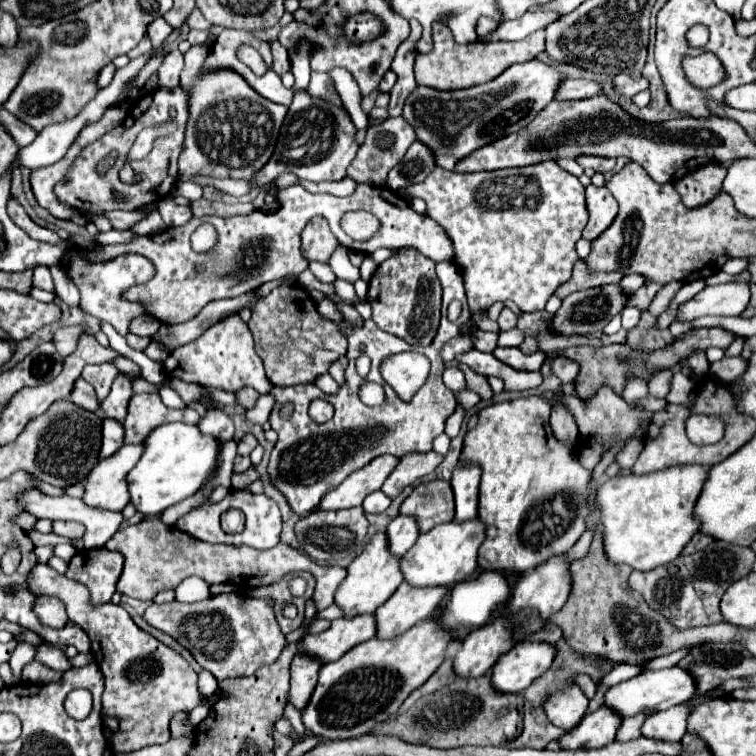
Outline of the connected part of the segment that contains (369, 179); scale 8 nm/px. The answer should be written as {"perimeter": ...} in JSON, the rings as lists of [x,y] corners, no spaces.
{"perimeter":[[[401,116],[397,118],[387,118],[381,124],[369,126],[365,142],[361,144],[355,160],[351,162],[347,176],[353,178],[359,184],[371,184],[371,186],[385,186],[387,180],[387,172],[399,164],[407,152],[407,148],[415,142],[415,130],[411,128],[411,124],[407,124],[407,120],[403,120]]]}

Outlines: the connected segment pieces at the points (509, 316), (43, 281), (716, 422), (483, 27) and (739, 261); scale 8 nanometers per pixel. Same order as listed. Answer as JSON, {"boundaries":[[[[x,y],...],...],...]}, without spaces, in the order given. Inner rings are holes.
{"boundaries":[[[[503,308],[503,310],[501,310],[501,314],[499,314],[497,324],[499,325],[499,330],[501,330],[501,332],[505,332],[505,330],[509,330],[509,328],[515,328],[515,326],[517,326],[517,316],[515,316],[509,308]]],[[[39,266],[39,268],[35,268],[35,274],[33,274],[33,286],[41,288],[41,290],[55,292],[53,278],[51,278],[51,272],[49,272],[47,266]]],[[[691,414],[687,420],[687,436],[695,444],[713,444],[719,442],[725,434],[725,424],[719,416],[711,414]]],[[[481,18],[481,20],[477,22],[477,36],[479,36],[481,40],[485,40],[485,38],[489,38],[489,36],[495,32],[495,28],[497,28],[497,22],[495,22],[495,20],[491,20],[491,18]]],[[[731,258],[731,260],[725,262],[723,272],[727,272],[727,274],[739,274],[739,272],[743,272],[747,268],[749,268],[749,258]]]]}

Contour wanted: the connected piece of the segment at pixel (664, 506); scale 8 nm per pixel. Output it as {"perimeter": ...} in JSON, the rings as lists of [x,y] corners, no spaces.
{"perimeter":[[[681,464],[639,476],[621,474],[607,480],[597,490],[607,558],[615,564],[629,564],[635,570],[653,570],[675,560],[699,530],[693,508],[705,480],[707,468],[697,464]]]}

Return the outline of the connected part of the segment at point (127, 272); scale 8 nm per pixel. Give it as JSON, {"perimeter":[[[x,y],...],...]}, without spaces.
{"perimeter":[[[71,250],[71,252],[65,254],[61,266],[65,268],[65,272],[69,274],[69,278],[77,284],[77,288],[81,292],[81,308],[85,312],[101,318],[103,322],[109,322],[121,336],[127,334],[129,322],[133,318],[145,314],[145,308],[140,303],[125,300],[121,294],[131,284],[147,282],[155,274],[155,268],[151,266],[151,262],[147,258],[143,258],[139,254],[123,254],[123,256],[117,256],[115,260],[93,264],[81,252]]]}

